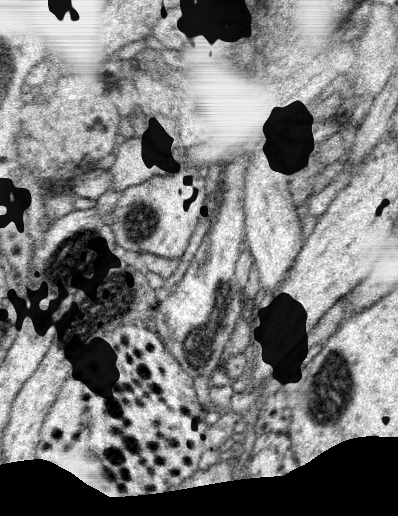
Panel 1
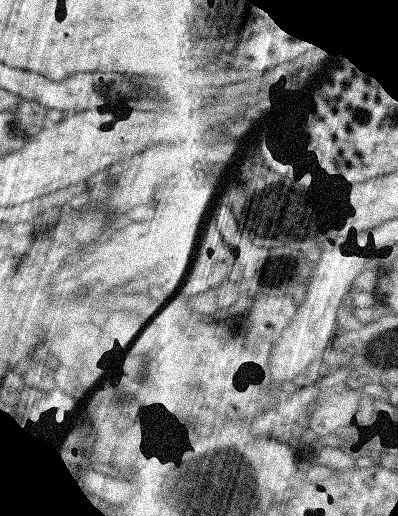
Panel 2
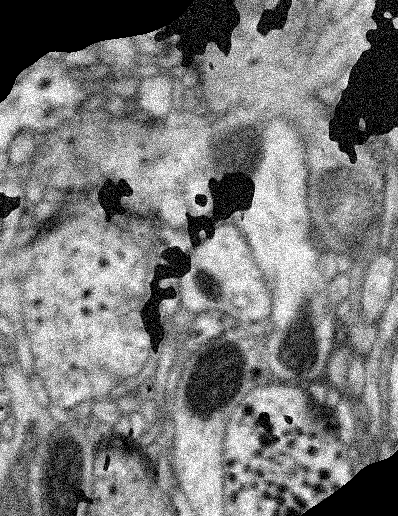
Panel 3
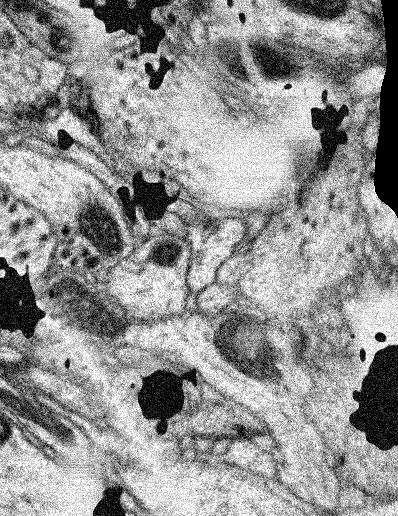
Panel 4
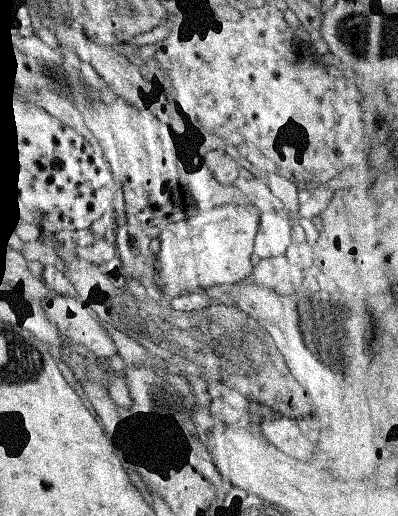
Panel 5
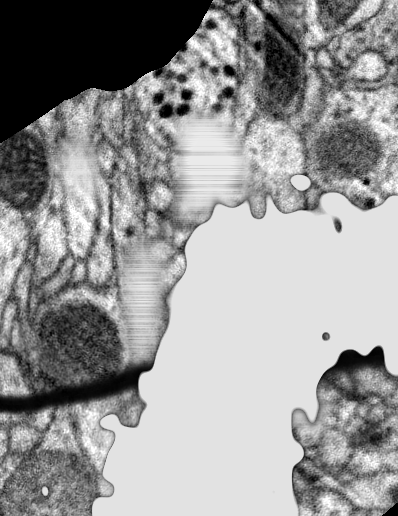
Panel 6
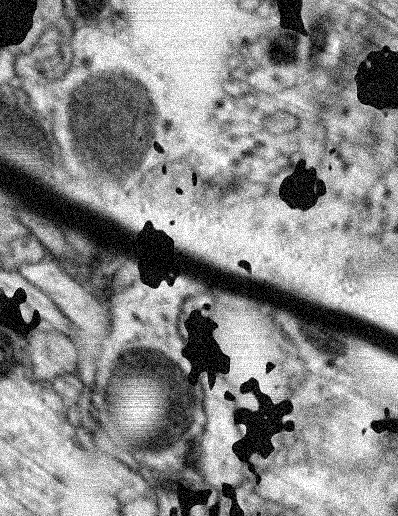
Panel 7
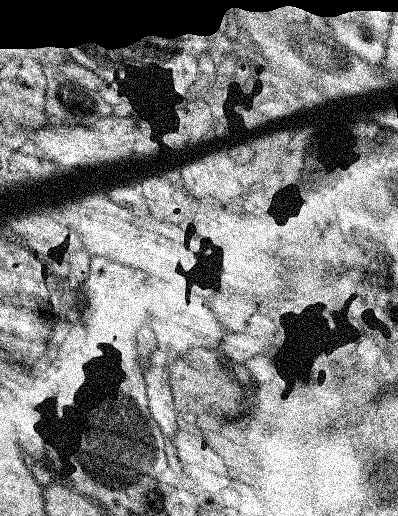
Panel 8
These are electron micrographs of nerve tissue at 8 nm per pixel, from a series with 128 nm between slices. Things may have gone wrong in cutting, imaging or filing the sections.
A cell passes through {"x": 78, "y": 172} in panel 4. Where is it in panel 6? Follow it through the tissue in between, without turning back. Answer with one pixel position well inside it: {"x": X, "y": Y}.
{"x": 258, "y": 194}

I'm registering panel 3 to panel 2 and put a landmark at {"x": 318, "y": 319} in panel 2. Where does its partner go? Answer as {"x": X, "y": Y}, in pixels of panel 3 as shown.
{"x": 105, "y": 377}

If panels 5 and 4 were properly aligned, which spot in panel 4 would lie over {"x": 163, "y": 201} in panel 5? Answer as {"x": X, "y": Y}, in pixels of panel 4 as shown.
{"x": 94, "y": 247}

